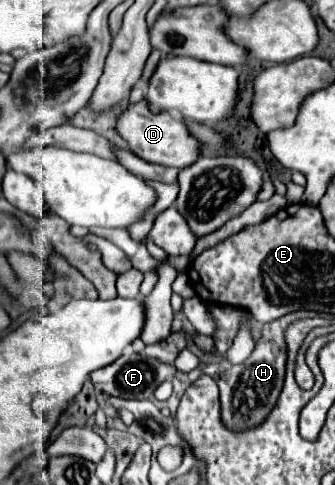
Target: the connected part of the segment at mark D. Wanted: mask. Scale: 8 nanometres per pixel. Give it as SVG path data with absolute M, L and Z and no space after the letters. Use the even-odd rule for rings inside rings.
M146 100L128 106L128 110L118 120L118 134L128 142L130 150L138 158L152 162L152 164L174 166L174 168L182 170L198 160L198 140L194 140L194 136L190 136L190 132L186 132L186 124L182 120L172 118L168 112L152 114L148 110Z

